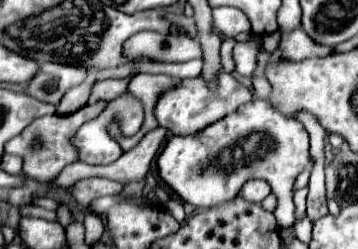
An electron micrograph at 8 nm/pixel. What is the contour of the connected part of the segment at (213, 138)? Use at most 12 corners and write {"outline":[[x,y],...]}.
{"outline":[[254,99],[198,135],[172,135],[160,179],[196,209],[266,177],[296,223],[308,133]]}

